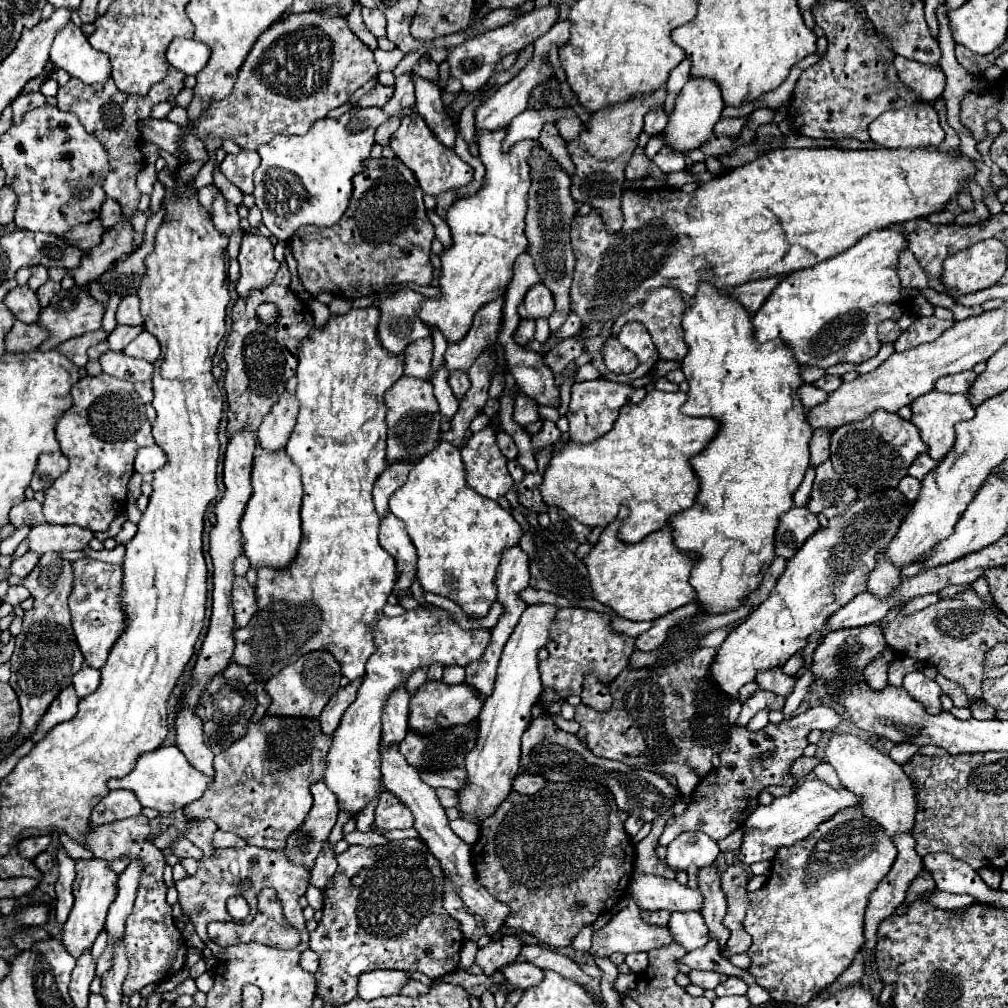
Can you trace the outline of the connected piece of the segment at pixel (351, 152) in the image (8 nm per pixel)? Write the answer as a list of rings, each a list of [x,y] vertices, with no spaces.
[[[351,108],[339,118],[323,118],[311,126],[305,136],[275,136],[271,142],[257,148],[261,156],[261,166],[255,170],[255,204],[263,212],[263,224],[269,232],[287,240],[299,226],[333,226],[339,222],[347,210],[349,198],[353,194],[353,176],[365,170],[365,160],[373,148],[373,134],[379,124],[387,120],[381,108]]]

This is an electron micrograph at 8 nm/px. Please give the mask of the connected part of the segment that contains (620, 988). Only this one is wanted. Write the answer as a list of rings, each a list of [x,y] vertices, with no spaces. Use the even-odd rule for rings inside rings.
[[[620,973],[617,980],[615,981],[615,989],[617,990],[617,992],[619,992],[619,994],[625,993],[629,990],[633,990],[637,986],[637,978],[638,976],[635,973]]]

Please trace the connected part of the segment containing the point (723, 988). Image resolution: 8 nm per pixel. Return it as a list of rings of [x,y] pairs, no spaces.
[[[733,976],[715,988],[717,996],[741,996],[745,992],[747,992],[747,984],[741,978],[733,978]]]

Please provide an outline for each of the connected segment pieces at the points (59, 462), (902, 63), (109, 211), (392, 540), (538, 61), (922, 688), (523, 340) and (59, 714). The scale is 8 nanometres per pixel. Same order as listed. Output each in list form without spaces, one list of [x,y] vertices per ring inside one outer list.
[[[63,452],[39,456],[39,464],[37,464],[35,476],[31,480],[31,488],[35,492],[47,490],[67,468],[69,468],[69,460],[63,456]]]
[[[897,56],[895,68],[905,86],[923,96],[925,102],[933,102],[943,94],[945,74],[941,68],[931,68],[931,64],[919,64],[917,60],[907,60]]]
[[[107,198],[103,202],[103,208],[101,208],[101,216],[99,218],[103,220],[103,230],[111,230],[121,220],[121,208],[119,208],[119,204],[115,200],[109,200]]]
[[[393,514],[381,518],[379,544],[395,558],[397,564],[397,584],[393,586],[393,594],[395,596],[409,594],[409,588],[415,580],[417,552],[411,538],[407,536],[407,530],[403,528],[403,522]]]
[[[563,20],[563,22],[557,22],[547,34],[543,34],[541,38],[535,40],[535,56],[533,60],[511,80],[507,82],[505,86],[501,86],[487,102],[483,102],[477,110],[475,110],[475,136],[473,136],[473,142],[477,144],[479,140],[479,130],[489,130],[489,132],[495,132],[495,130],[503,130],[507,128],[507,124],[517,116],[521,114],[523,110],[527,110],[527,100],[529,100],[529,94],[535,86],[539,86],[543,80],[547,80],[553,70],[545,64],[545,58],[547,58],[547,52],[549,52],[549,44],[555,44],[555,46],[561,46],[569,40],[569,28],[571,28],[571,22],[569,20]]]
[[[911,672],[903,678],[903,688],[917,700],[921,702],[927,712],[931,714],[939,714],[941,712],[941,700],[939,700],[939,694],[941,694],[941,688],[937,686],[935,680],[923,676],[921,672]]]
[[[521,320],[519,322],[519,332],[515,332],[515,342],[525,346],[535,338],[535,322],[533,320]]]
[[[67,686],[51,702],[51,708],[47,708],[47,716],[43,716],[43,724],[39,724],[39,728],[35,728],[35,736],[31,736],[31,740],[39,742],[55,724],[71,720],[77,714],[77,704],[79,704],[79,698],[77,698],[73,686]]]

